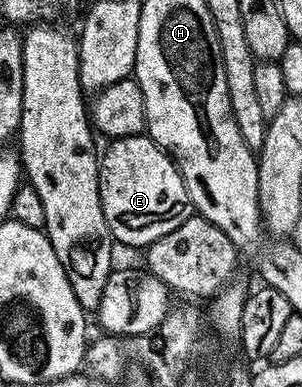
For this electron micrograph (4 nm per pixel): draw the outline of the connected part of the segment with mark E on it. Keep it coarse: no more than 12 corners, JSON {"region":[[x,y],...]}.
{"region":[[148,134],[100,156],[102,211],[144,249],[190,214],[187,185]]}

